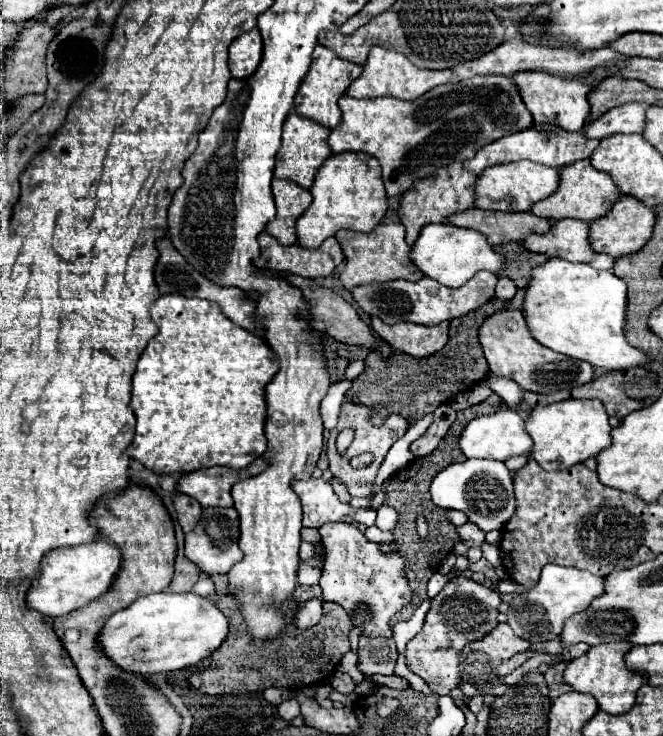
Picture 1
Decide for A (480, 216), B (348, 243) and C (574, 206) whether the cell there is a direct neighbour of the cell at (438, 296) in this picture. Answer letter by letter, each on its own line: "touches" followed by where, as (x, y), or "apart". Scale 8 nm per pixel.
A: apart
B: touches (388, 281)
C: apart

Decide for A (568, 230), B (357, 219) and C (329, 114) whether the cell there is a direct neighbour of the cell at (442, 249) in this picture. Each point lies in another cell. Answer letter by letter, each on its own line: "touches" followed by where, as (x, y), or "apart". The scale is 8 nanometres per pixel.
A: apart
B: apart
C: apart

